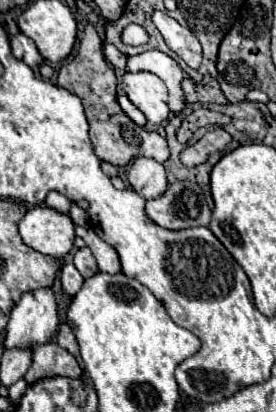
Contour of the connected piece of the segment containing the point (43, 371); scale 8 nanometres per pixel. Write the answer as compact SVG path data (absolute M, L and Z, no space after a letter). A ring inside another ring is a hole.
M56 342L42 344L32 350L32 364L24 376L28 384L34 384L42 378L54 378L54 376L66 376L66 378L80 378L82 370L74 356L60 348Z

